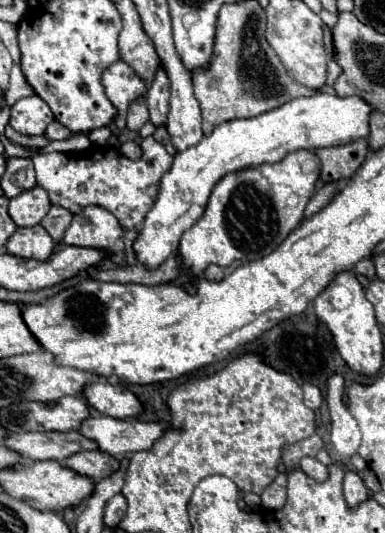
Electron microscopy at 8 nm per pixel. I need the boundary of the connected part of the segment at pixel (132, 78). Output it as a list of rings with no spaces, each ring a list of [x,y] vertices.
[[[122,59],[110,65],[102,75],[102,85],[106,89],[108,99],[116,105],[118,115],[114,119],[118,129],[126,127],[126,109],[132,101],[146,95],[146,83],[136,75],[136,71],[126,65]]]

